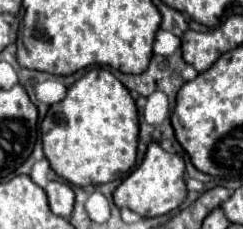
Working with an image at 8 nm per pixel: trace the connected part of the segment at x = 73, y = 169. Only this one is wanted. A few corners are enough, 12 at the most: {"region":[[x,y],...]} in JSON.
{"region":[[91,69],[43,119],[51,169],[75,187],[125,177],[139,113]]}

